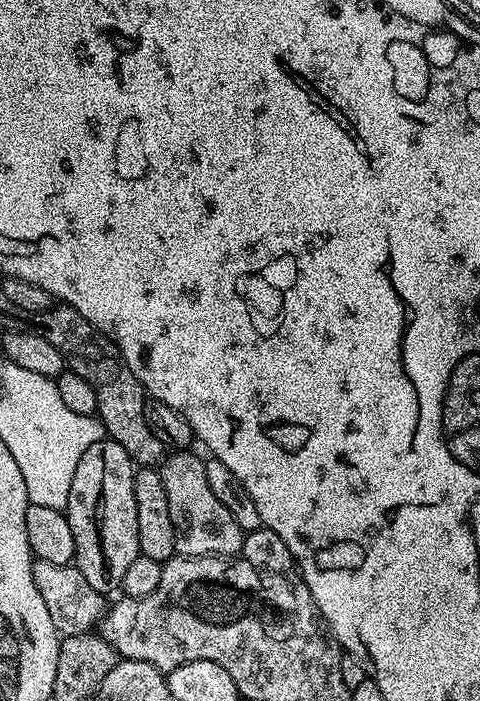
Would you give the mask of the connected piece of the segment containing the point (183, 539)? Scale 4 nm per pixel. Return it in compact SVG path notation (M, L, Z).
M176 450L165 455L158 471L162 490L170 502L170 522L174 522L174 542L181 556L218 556L232 558L244 547L245 533L234 522L230 510L210 494L210 481L206 479L206 466L192 450Z

